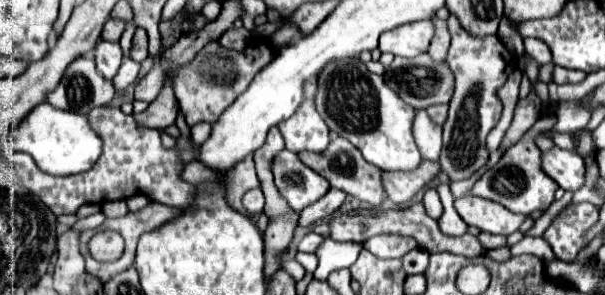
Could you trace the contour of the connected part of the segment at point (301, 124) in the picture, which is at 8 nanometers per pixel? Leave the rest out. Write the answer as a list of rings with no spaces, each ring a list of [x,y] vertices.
[[[307,82],[299,110],[289,120],[283,120],[277,126],[287,142],[285,148],[295,154],[301,150],[323,152],[329,144],[329,128],[315,110],[315,90],[315,82]]]

